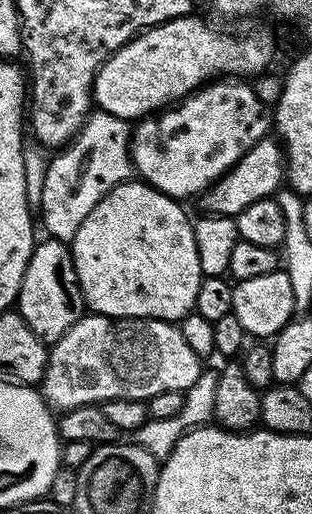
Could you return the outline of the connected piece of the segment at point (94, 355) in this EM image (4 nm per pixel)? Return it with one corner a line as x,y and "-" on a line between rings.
89,312
58,342
52,343
43,379
43,397
50,407
61,412
112,402
115,398
145,402
159,396
159,392
186,392
199,380
202,371
203,359
191,352
187,340
183,340
180,325
160,322
158,318
108,318
105,314

